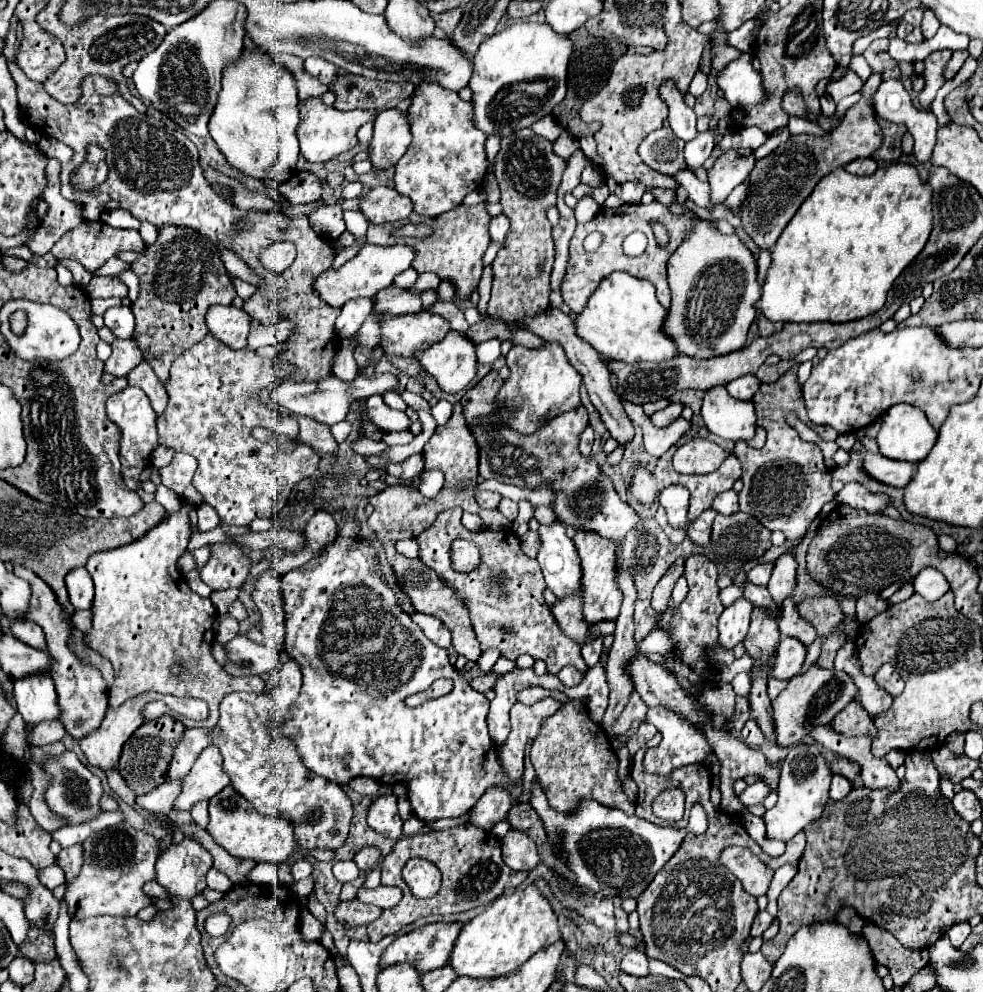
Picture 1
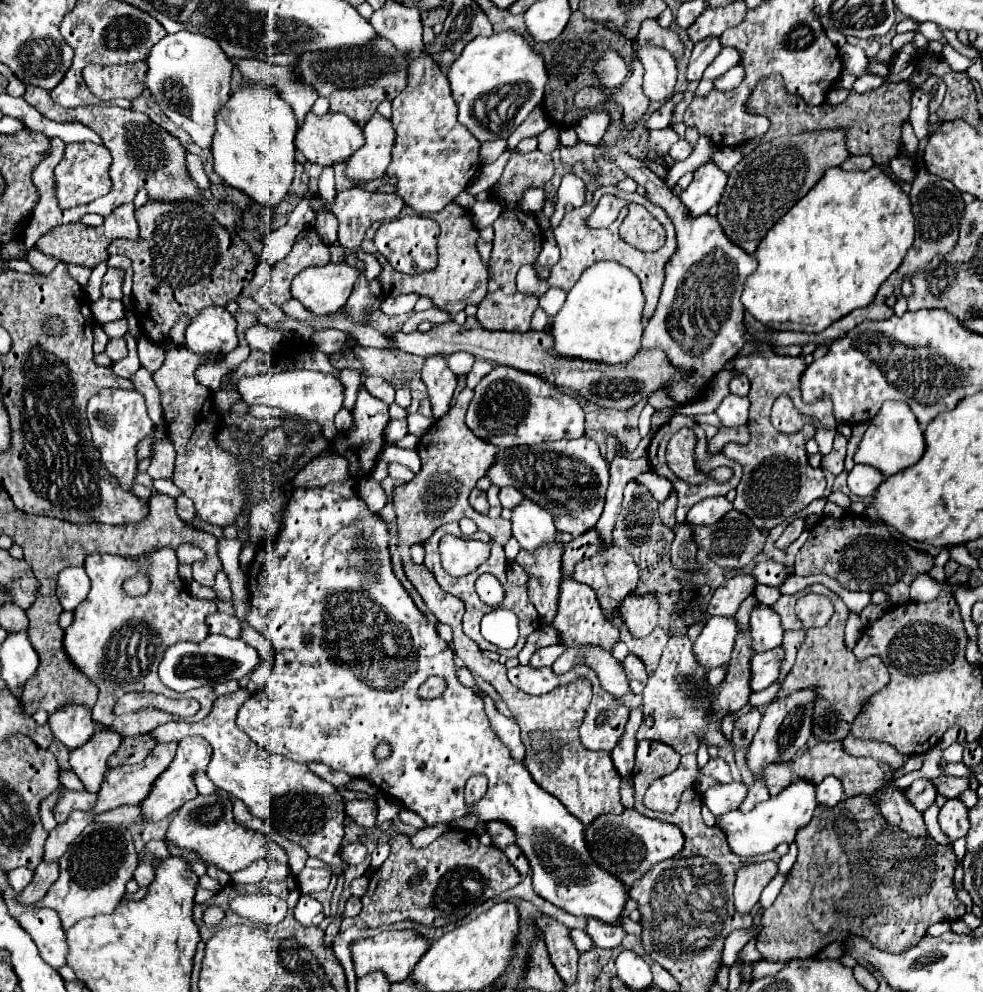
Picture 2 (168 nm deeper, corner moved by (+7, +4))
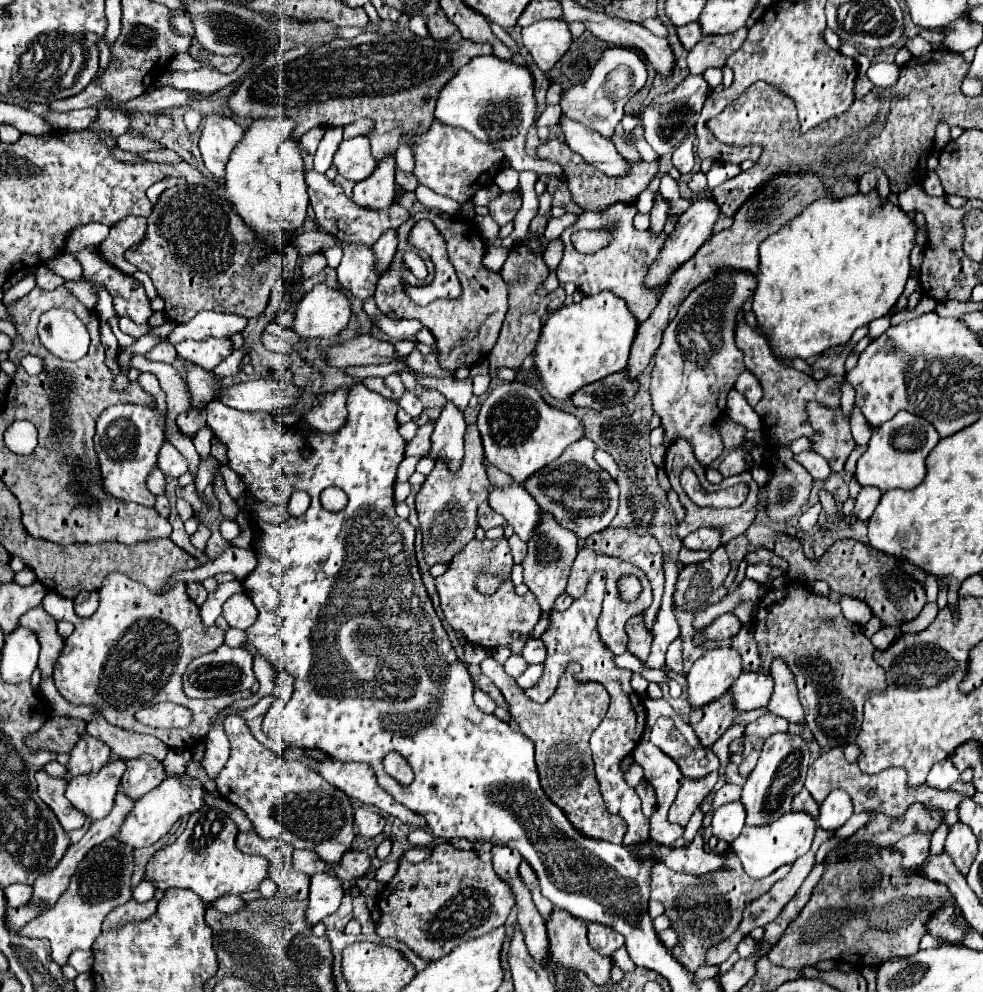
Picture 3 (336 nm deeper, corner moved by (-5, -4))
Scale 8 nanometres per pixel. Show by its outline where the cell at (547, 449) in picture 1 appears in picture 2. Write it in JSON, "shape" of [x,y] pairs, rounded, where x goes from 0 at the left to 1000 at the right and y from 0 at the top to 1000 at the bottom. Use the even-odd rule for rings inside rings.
{"shape":[[[556,444],[544,450],[508,454],[502,470],[495,474],[495,482],[508,492],[524,490],[538,504],[544,504],[561,516],[567,536],[579,536],[587,542],[601,534],[613,516],[620,470],[611,462],[609,450],[603,444]]]}

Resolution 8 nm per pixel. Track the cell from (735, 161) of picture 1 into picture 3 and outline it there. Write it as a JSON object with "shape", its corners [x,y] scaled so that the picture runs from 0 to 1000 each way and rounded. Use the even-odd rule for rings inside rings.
{"shape":[[[723,200],[707,202],[707,204],[703,206],[703,210],[691,220],[691,224],[689,224],[685,236],[674,244],[668,262],[662,266],[662,270],[660,270],[658,278],[656,278],[656,290],[668,292],[670,288],[679,286],[681,278],[683,278],[691,268],[695,268],[699,262],[703,262],[703,260],[707,258],[707,254],[715,248],[715,244],[725,236],[725,226],[727,226],[729,220],[731,220],[731,212],[729,212],[727,202],[723,202]]]}

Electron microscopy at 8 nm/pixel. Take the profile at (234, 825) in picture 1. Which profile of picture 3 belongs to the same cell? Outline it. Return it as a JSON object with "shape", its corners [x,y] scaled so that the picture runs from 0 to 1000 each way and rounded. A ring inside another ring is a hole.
{"shape":[[[207,810],[200,819],[192,823],[186,841],[172,853],[160,857],[150,869],[145,885],[156,889],[162,897],[172,895],[194,895],[204,907],[215,913],[219,907],[231,901],[247,901],[261,897],[272,881],[272,867],[266,863],[251,863],[239,855],[241,833],[225,817]]]}

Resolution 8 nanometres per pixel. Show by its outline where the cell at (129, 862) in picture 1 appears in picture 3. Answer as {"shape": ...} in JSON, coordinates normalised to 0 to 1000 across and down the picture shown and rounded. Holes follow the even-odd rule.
{"shape":[[[111,845],[97,853],[80,871],[68,899],[60,905],[56,915],[40,921],[25,935],[19,938],[25,946],[48,946],[52,950],[52,966],[60,974],[68,974],[70,962],[76,958],[91,958],[99,944],[103,942],[103,931],[107,923],[119,913],[133,907],[133,879],[135,879],[135,859],[125,855],[121,847]]]}

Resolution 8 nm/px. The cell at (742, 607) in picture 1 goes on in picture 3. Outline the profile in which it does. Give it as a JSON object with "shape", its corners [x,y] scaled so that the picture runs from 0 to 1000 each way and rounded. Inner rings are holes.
{"shape":[[[725,653],[719,655],[701,675],[699,679],[699,706],[703,714],[713,714],[729,704],[733,704],[742,692],[748,688],[748,683],[754,679],[754,661],[746,653]]]}

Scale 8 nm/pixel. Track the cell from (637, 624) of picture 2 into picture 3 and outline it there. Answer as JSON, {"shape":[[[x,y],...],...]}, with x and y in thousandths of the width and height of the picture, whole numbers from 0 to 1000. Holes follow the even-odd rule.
{"shape":[[[648,619],[648,621],[644,621],[642,625],[638,625],[636,635],[638,635],[638,641],[640,641],[638,655],[640,655],[646,663],[650,663],[652,667],[658,665],[660,655],[662,655],[662,645],[664,645],[664,641],[662,641],[662,639],[658,637],[658,633],[654,631],[654,621]]]}

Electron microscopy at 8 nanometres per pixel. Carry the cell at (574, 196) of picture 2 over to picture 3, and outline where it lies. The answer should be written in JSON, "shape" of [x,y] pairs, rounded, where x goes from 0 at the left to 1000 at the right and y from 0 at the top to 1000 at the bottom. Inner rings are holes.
{"shape":[[[570,240],[560,243],[552,255],[552,261],[561,273],[567,270],[572,258],[573,244]]]}

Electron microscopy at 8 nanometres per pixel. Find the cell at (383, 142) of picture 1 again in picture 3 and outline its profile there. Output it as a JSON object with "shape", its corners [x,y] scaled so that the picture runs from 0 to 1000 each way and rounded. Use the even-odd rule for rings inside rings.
{"shape":[[[388,161],[386,169],[373,179],[361,185],[357,202],[367,210],[390,212],[400,206],[402,200],[402,161]]]}

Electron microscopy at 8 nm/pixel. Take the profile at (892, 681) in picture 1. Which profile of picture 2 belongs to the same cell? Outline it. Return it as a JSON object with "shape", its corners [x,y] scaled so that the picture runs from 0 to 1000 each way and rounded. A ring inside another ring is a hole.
{"shape":[[[827,589],[821,591],[809,599],[797,599],[788,609],[788,617],[792,617],[795,621],[795,629],[799,635],[813,635],[815,633],[815,625],[809,621],[807,611],[811,607],[811,603],[815,599],[837,599],[841,601],[847,611],[849,611],[849,619],[845,621],[845,625],[837,631],[837,633],[823,633],[821,635],[821,643],[815,649],[813,657],[811,657],[811,667],[805,673],[801,685],[797,688],[795,696],[790,702],[799,702],[805,700],[807,696],[813,694],[821,694],[823,692],[823,679],[829,679],[829,694],[833,698],[833,710],[829,712],[829,720],[827,720],[827,740],[831,746],[835,748],[845,748],[845,746],[860,746],[864,742],[864,736],[868,732],[870,722],[876,718],[878,710],[896,694],[902,692],[904,688],[904,677],[898,669],[896,663],[882,663],[882,665],[872,665],[868,661],[866,655],[860,653],[858,649],[858,633],[860,633],[860,625],[864,619],[864,613],[858,609],[858,605],[845,597],[841,591],[837,589]]]}

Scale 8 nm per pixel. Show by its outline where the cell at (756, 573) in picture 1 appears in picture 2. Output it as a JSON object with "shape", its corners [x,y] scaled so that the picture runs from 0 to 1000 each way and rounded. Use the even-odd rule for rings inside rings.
{"shape":[[[748,579],[738,585],[731,593],[727,593],[725,603],[719,611],[721,621],[748,621],[752,609],[764,601],[770,593],[770,585],[766,579]]]}

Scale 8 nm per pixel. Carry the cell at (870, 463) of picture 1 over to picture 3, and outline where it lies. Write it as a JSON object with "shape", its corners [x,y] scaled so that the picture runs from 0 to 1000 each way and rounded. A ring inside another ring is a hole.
{"shape":[[[876,492],[874,500],[870,502],[870,510],[868,510],[868,516],[864,518],[864,522],[868,520],[870,524],[884,524],[888,520],[890,510],[894,508],[894,500],[896,500],[896,496],[892,492]]]}

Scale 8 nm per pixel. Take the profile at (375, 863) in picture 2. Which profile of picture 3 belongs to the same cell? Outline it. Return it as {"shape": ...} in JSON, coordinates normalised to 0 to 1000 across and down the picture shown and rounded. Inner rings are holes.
{"shape":[[[420,853],[418,857],[414,857],[410,863],[418,869],[430,869],[434,863],[438,861],[438,855],[436,853]]]}

